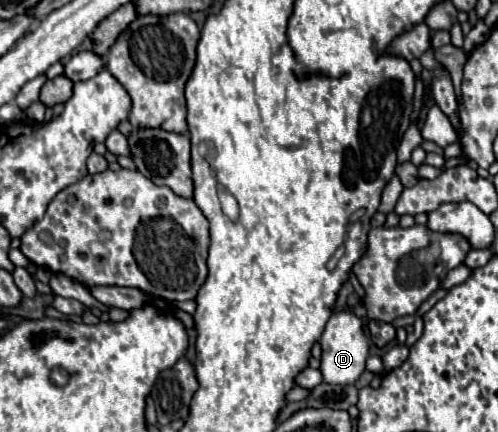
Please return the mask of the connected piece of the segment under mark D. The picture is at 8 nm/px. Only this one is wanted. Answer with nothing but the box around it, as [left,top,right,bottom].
[320,309,368,385]

